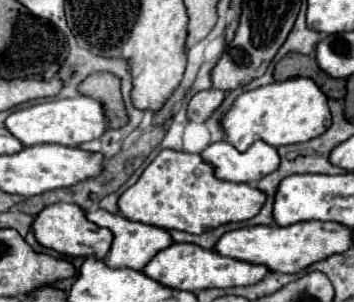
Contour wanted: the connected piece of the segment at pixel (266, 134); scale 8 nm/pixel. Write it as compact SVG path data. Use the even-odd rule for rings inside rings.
M296 77L282 83L270 83L252 91L244 91L224 113L220 125L224 129L224 139L232 143L240 153L244 153L254 141L264 141L272 147L292 145L298 141L310 141L322 135L330 127L328 99L312 79Z

